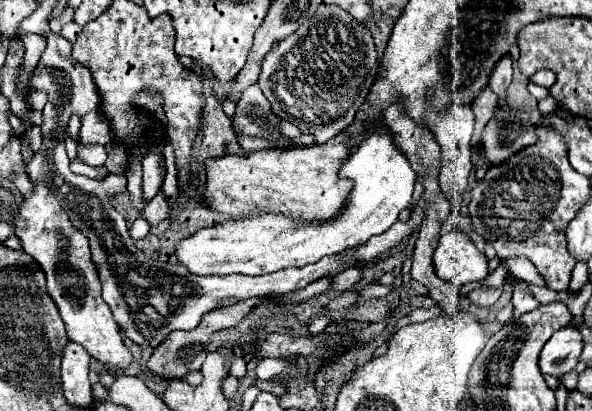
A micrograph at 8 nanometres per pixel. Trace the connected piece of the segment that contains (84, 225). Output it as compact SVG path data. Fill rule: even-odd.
M48 35L48 47L44 51L44 55L40 57L40 65L36 69L36 77L34 77L34 87L40 91L48 91L48 103L44 107L44 123L42 123L42 149L34 155L34 159L28 165L28 173L30 179L48 185L48 189L56 195L58 203L64 207L64 211L68 213L68 217L72 219L72 223L76 227L80 227L80 231L90 239L90 251L92 251L92 261L98 265L98 275L100 275L100 283L102 283L102 297L106 299L106 303L110 305L114 319L118 321L120 327L124 327L124 333L140 347L152 347L156 349L168 335L170 331L182 329L182 331L190 331L194 329L202 315L206 311L218 309L218 303L226 297L234 297L240 301L252 299L252 297L262 297L262 295L272 295L272 293L290 293L296 289L304 289L306 285L326 277L326 275L336 275L338 269L342 267L340 261L336 261L336 257L324 257L318 263L300 267L300 269L282 269L276 271L272 275L260 275L260 277L248 277L248 275L192 275L184 265L170 265L170 263L162 263L158 259L150 259L148 255L144 255L134 241L130 239L128 233L128 225L126 219L112 207L112 199L122 195L126 191L126 177L124 175L110 175L104 181L96 181L96 179L88 179L88 177L80 177L74 175L70 171L70 159L66 155L64 149L64 127L70 119L70 115L76 111L80 117L86 115L88 111L98 109L100 105L100 97L96 95L94 83L92 83L92 75L88 71L88 67L84 67L82 63L76 63L76 59L72 59L72 43L64 37L58 35Z

